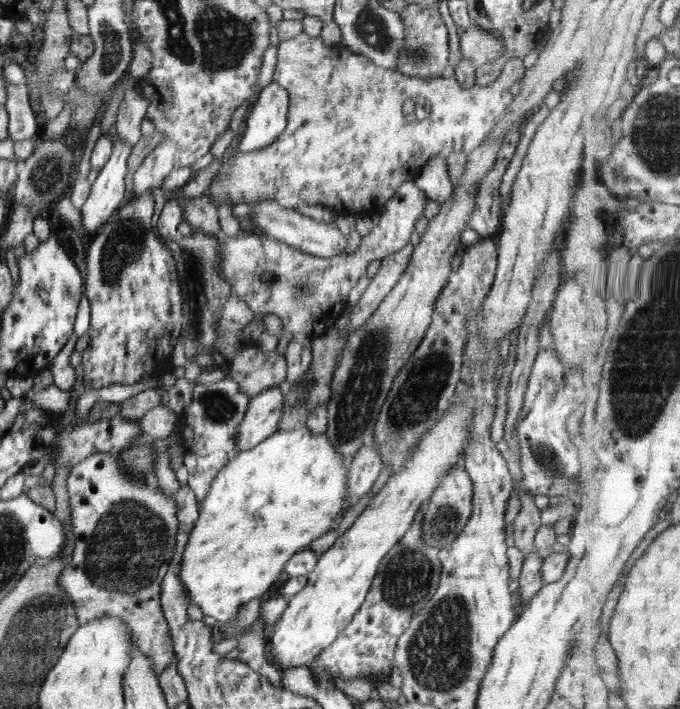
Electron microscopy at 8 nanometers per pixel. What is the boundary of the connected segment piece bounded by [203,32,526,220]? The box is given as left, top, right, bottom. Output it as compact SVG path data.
M302 32L294 38L283 40L279 43L277 52L278 63L276 71L272 76L274 82L278 82L284 90L288 91L290 96L289 109L287 112L287 125L279 134L274 142L270 142L270 146L256 152L246 154L238 153L232 159L225 158L223 165L218 172L218 175L208 186L208 189L203 196L210 198L210 201L219 207L222 202L233 202L242 204L243 202L250 203L258 201L258 199L266 199L278 201L278 205L289 209L295 209L302 204L310 206L319 206L320 208L329 208L336 216L339 215L369 215L373 219L378 219L378 216L385 208L385 204L396 194L397 188L405 182L414 181L421 172L422 166L431 158L436 156L448 157L450 153L464 151L470 153L474 148L481 146L482 142L486 142L488 134L492 132L492 128L496 126L496 120L506 114L508 106L512 104L513 95L510 93L510 87L522 79L526 74L524 62L522 58L514 58L508 61L501 70L500 77L494 80L488 86L470 86L465 88L461 86L453 75L447 74L440 79L422 79L421 77L408 77L398 73L397 71L387 70L377 66L370 57L354 53L353 51L344 50L342 48L334 48L326 46L321 37L314 38Z

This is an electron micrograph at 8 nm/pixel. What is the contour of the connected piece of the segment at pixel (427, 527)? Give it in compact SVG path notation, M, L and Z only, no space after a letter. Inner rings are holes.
M462 466L450 469L442 477L442 481L438 483L438 487L434 489L434 493L430 495L430 500L422 509L422 513L424 513L424 518L422 518L422 539L431 547L436 547L441 551L462 532L472 514L472 507L473 484L469 474Z

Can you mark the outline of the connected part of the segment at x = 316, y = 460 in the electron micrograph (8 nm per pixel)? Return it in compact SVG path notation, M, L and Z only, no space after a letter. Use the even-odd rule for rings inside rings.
M306 424L290 428L288 430L277 430L274 434L270 435L264 442L254 446L250 450L239 452L234 459L223 466L212 483L210 489L206 493L206 497L200 501L200 514L196 519L194 528L190 531L190 537L184 553L182 553L182 563L180 563L180 582L190 598L192 604L196 604L204 616L212 616L216 618L218 625L226 624L232 621L238 615L239 609L250 602L252 598L262 597L268 588L278 580L278 575L282 574L284 567L290 557L294 553L304 549L310 549L310 543L328 531L334 530L337 526L338 517L342 516L342 511L346 509L346 481L348 481L348 462L344 461L342 454L338 450L334 450L334 444L328 440L327 432L322 436L312 434L306 428Z

